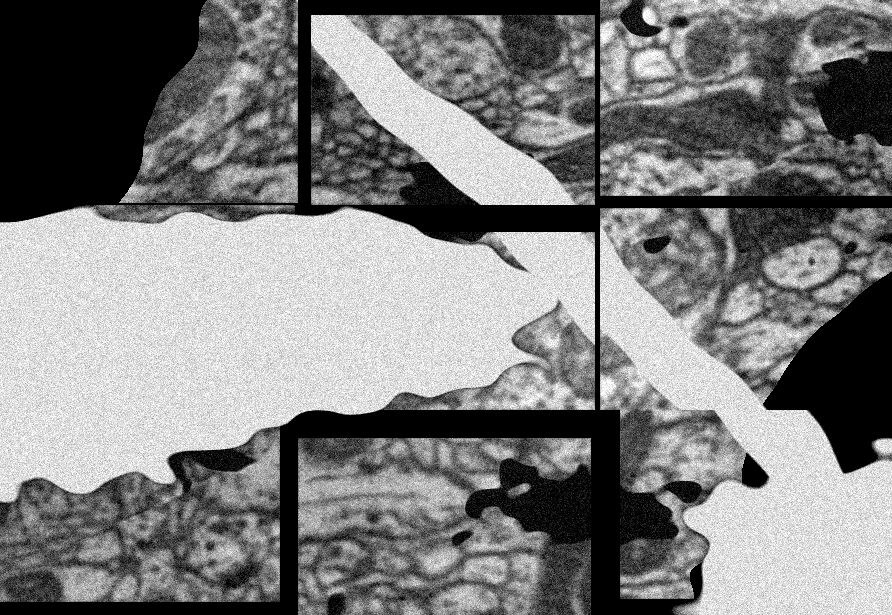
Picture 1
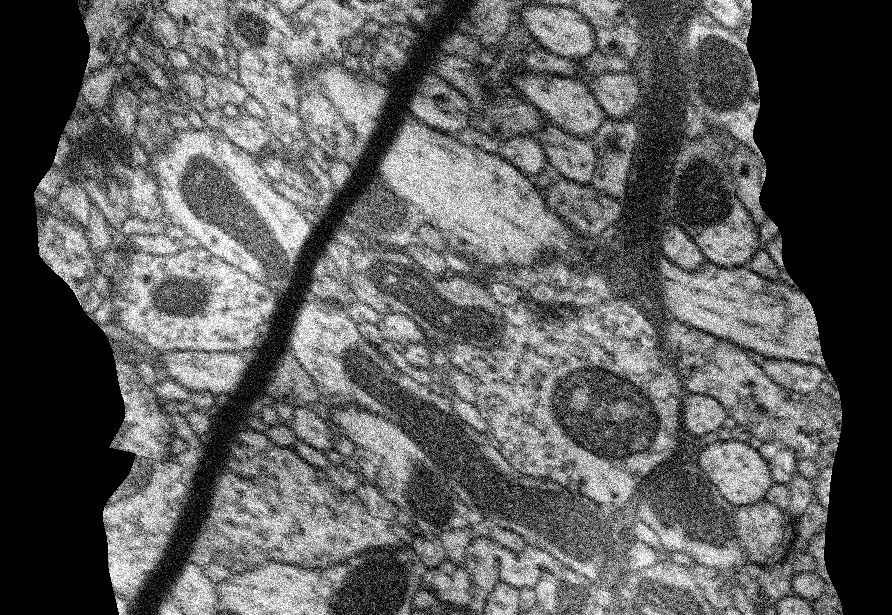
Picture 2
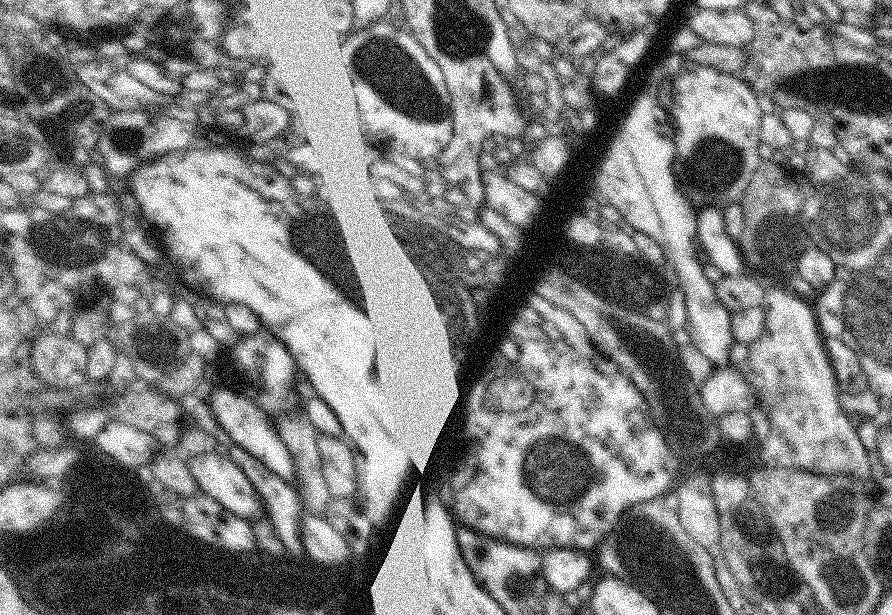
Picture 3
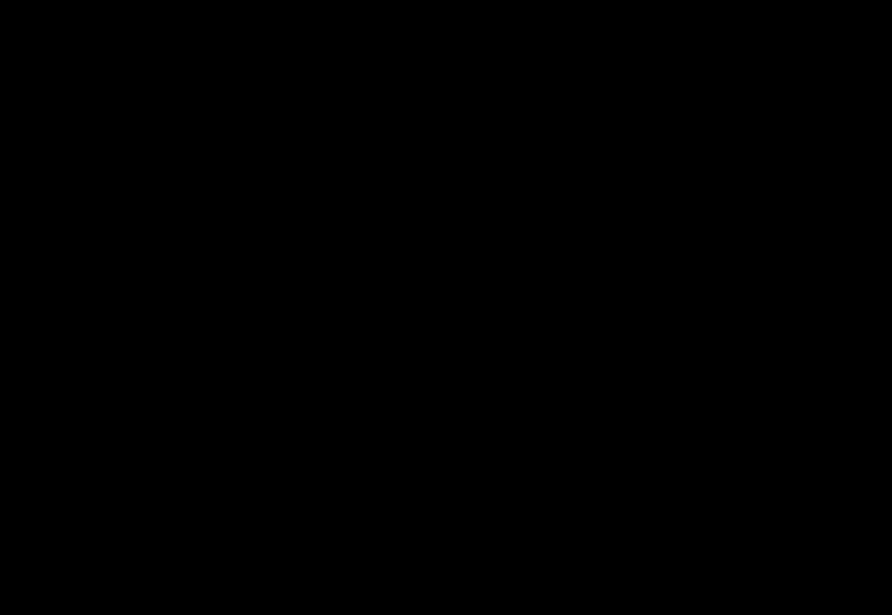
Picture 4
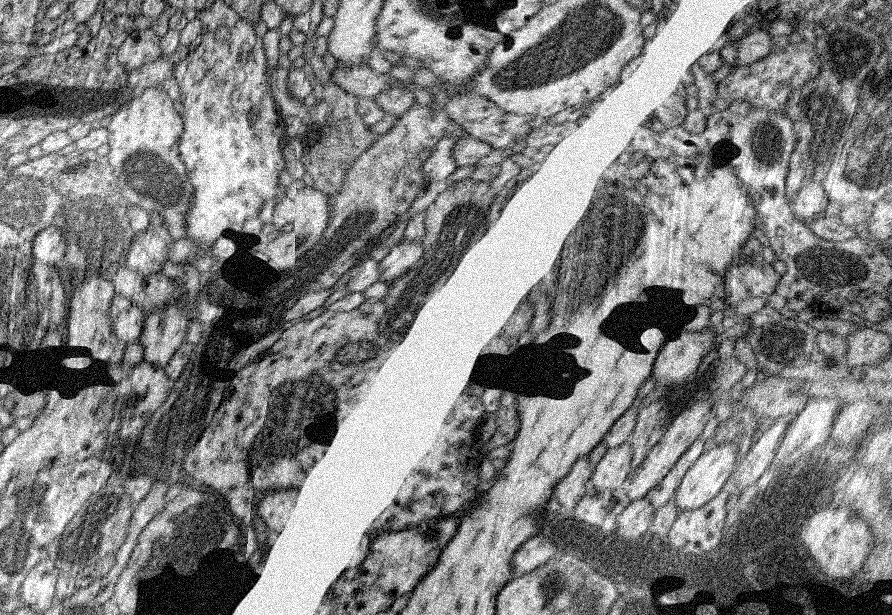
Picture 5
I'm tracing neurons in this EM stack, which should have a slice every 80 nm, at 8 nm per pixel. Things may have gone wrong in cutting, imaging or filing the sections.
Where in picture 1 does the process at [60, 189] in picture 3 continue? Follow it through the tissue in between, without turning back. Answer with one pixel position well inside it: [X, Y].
[100, 547]

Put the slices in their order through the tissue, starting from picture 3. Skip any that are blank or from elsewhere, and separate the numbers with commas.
3, 5, 2, 1

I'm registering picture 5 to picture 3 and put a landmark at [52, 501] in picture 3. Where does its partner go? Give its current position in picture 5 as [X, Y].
[817, 542]

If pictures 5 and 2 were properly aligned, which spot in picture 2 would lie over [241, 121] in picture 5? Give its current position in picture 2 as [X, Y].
[255, 486]

